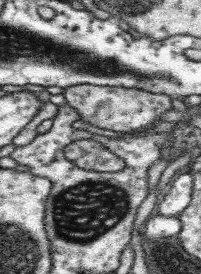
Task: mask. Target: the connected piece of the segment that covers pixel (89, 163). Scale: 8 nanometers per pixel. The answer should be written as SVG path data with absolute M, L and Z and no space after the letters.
M77 139L69 143L65 155L70 162L84 170L110 173L124 170L125 162L104 146L99 141Z

